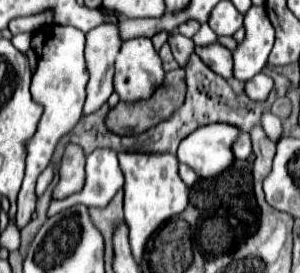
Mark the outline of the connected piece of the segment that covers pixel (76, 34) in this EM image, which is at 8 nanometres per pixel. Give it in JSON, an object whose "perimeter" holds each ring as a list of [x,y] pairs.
{"perimeter":[[[45,25],[41,29],[37,29],[31,37],[31,49],[37,53],[39,65],[33,73],[33,81],[31,81],[31,95],[37,103],[41,103],[45,107],[45,115],[39,121],[37,133],[33,135],[33,139],[27,143],[27,169],[25,169],[25,179],[19,191],[19,199],[17,199],[17,227],[23,229],[33,211],[35,211],[35,203],[37,203],[37,195],[35,195],[35,183],[37,177],[41,175],[41,171],[49,165],[53,151],[57,147],[57,143],[77,125],[77,121],[81,119],[81,109],[83,109],[83,95],[85,95],[85,85],[87,85],[87,69],[85,69],[85,59],[83,59],[83,43],[85,33],[75,29],[75,27],[67,27],[67,25]]]}

